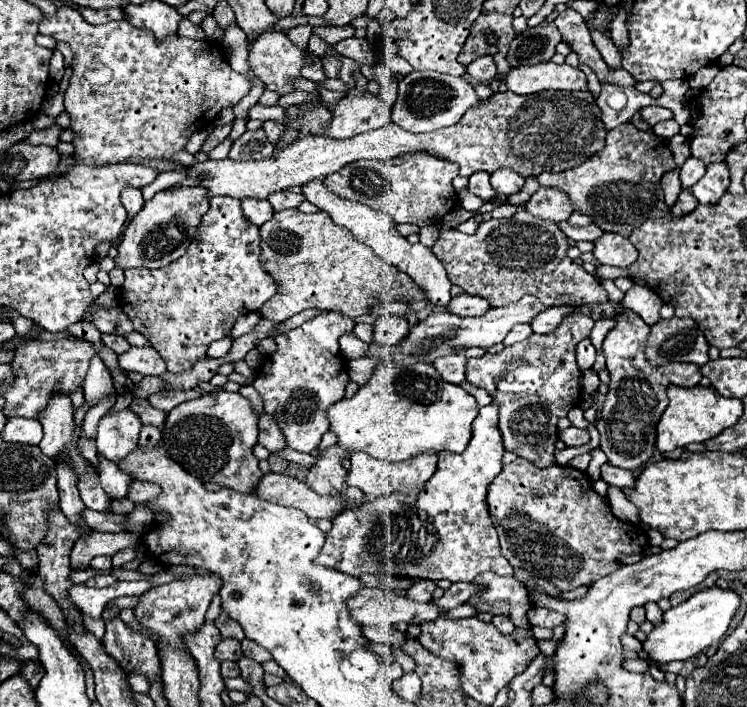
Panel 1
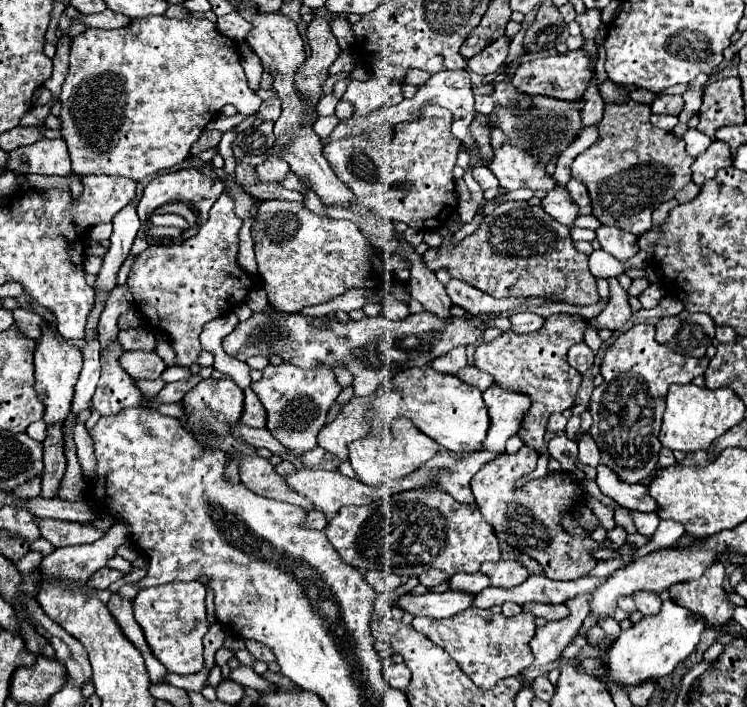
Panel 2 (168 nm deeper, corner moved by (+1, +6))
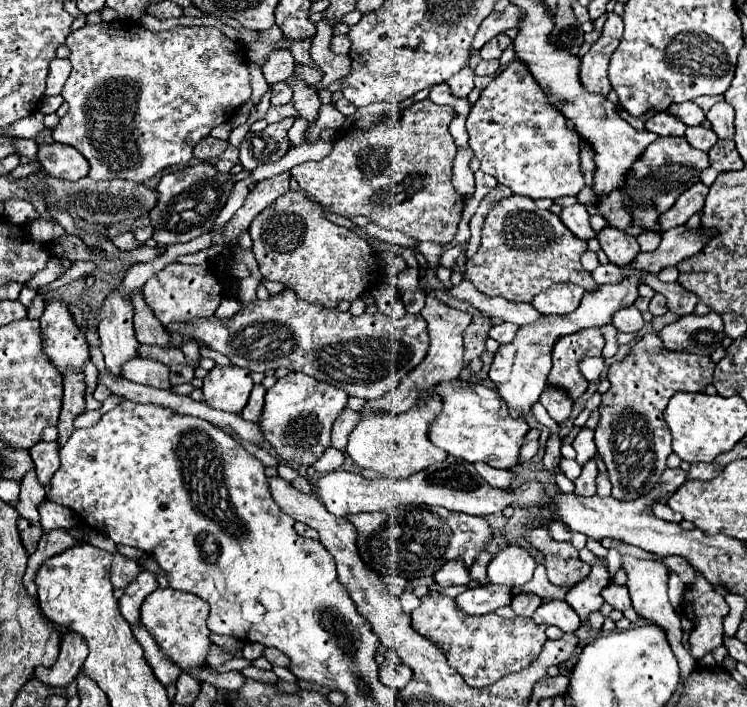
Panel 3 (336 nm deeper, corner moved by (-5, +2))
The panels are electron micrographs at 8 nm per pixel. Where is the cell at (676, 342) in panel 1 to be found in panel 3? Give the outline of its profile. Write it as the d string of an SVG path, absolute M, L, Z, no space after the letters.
M714 312L706 316L688 314L664 326L658 336L668 350L710 356L718 346L722 346L724 340L722 318Z

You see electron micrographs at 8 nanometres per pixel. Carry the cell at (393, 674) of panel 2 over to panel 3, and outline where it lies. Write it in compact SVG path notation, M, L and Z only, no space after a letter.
M398 664L398 666L384 666L380 670L380 680L384 684L388 684L390 688L394 690L402 690L412 678L412 670L404 664Z

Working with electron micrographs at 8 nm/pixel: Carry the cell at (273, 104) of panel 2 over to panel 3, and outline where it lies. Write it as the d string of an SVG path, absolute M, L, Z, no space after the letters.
M278 82L272 86L272 96L270 96L272 106L284 106L290 100L292 100L292 90L284 82Z

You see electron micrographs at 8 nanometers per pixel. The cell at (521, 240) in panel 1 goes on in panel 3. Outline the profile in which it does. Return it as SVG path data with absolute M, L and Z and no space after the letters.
M510 196L498 202L482 226L482 244L478 252L466 260L464 278L486 296L502 296L510 302L530 302L538 292L558 282L572 282L586 292L596 290L596 282L582 268L580 256L588 244L576 238L556 214L540 210L532 198Z

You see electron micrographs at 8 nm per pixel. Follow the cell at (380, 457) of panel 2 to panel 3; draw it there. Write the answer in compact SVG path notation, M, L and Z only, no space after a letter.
M430 398L426 408L412 408L402 414L366 416L352 430L346 452L360 466L376 470L384 478L408 478L434 462L442 462L448 454L428 440L428 424L440 412L440 398Z

